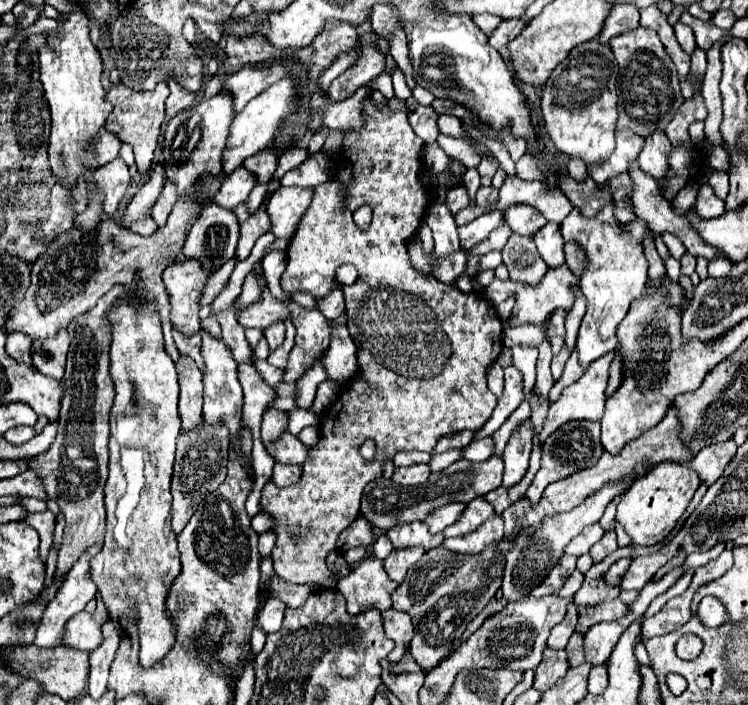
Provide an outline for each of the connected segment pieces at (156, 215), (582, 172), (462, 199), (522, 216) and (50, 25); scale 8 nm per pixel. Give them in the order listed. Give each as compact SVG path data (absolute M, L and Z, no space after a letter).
M167 181L161 195L159 195L159 199L157 199L157 203L155 203L155 207L151 209L151 217L157 221L159 227L165 225L175 201L177 201L177 187L175 187L175 183Z
M575 159L569 161L567 171L569 171L569 177L575 179L575 181L585 181L589 177L587 175L587 167L583 167L583 163L575 163Z
M457 187L457 189L449 189L449 191L447 191L445 205L449 207L449 211L451 211L453 215L455 215L457 211L465 209L465 207L467 207L467 203L469 203L469 199L467 199L467 191L461 191L459 187Z
M527 203L509 205L505 209L505 219L507 219L509 227L513 229L513 233L527 235L527 237L531 237L535 231L539 231L539 227L543 227L547 223L543 219L543 215L539 215L539 211L535 211L535 207L531 207Z
M39 18L37 23L33 23L31 27L26 29L21 29L20 32L23 34L37 34L37 31L49 33L49 31L57 31L57 29L59 29L59 21L57 19Z

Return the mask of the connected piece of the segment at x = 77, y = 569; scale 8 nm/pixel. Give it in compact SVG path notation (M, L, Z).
M99 545L89 547L89 549L79 557L79 561L75 563L75 567L71 567L71 571L67 573L67 579L63 581L63 585L61 585L61 589L59 589L59 595L57 595L57 597L47 605L47 609L43 611L43 617L41 617L41 621L39 621L39 625L37 625L37 631L35 631L33 645L37 645L37 647L47 647L47 649L61 645L63 635L65 635L65 625L67 625L67 621L69 621L75 613L83 611L85 605L97 595L95 583L91 583L91 577L89 577L89 561L95 557L95 553L99 553L99 549L101 549Z

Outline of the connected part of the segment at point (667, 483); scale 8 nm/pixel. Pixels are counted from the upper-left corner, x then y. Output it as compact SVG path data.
M661 461L623 493L623 499L617 505L617 521L623 525L635 545L655 545L673 531L699 485L699 475L691 471L687 463Z

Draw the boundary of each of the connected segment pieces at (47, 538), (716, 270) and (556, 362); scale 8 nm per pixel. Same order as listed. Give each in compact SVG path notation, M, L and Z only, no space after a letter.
M43 511L43 513L27 513L27 517L25 517L23 521L39 533L39 556L41 561L45 564L49 550L53 543L55 515L53 515L51 511Z
M719 253L717 257L709 259L709 275L711 277L723 277L727 275L727 271L731 269L731 259L723 253Z
M561 351L559 355L555 355L555 357L553 357L553 361L551 361L551 373L553 373L553 377L555 377L555 379L559 379L559 377L561 377L563 365L565 365L565 361L569 359L569 355L571 355L571 351Z

